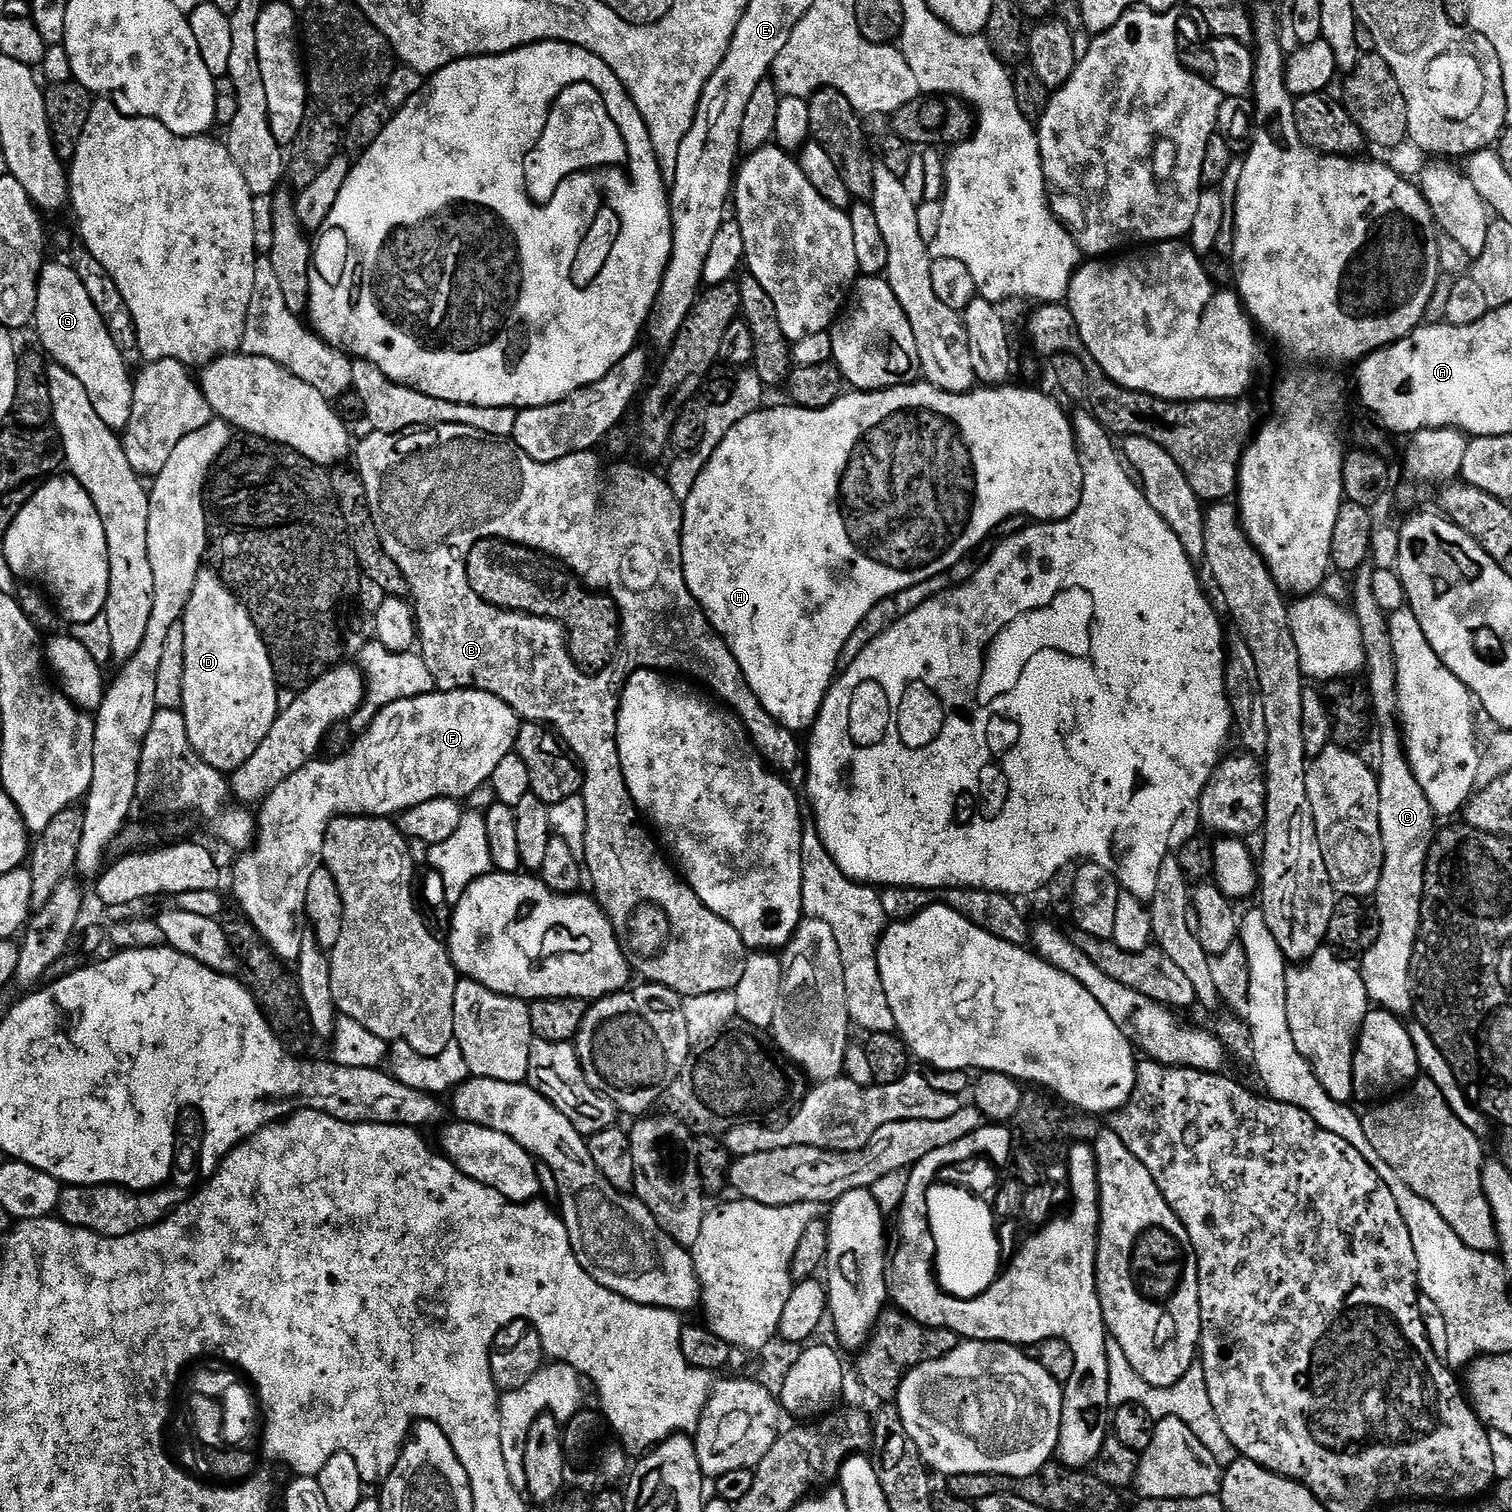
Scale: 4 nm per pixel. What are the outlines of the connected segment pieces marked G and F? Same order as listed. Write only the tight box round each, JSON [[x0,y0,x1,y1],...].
[[34,262,133,430],[235,688,522,932]]

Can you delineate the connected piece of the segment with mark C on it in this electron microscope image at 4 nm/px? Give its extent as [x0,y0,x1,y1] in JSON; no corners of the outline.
[1354,570,1434,1014]

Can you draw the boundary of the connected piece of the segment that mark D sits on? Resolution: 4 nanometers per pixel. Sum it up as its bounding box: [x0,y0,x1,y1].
[180,571,282,762]

